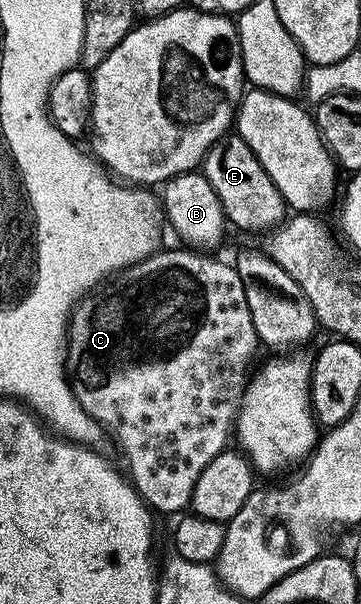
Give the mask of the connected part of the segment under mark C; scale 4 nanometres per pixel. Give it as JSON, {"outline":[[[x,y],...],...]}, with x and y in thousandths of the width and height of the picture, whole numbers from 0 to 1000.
{"outline":[[[526,411],[504,414],[440,412],[413,421],[399,430],[349,440],[321,454],[307,454],[291,467],[271,469],[249,485],[238,487],[205,505],[188,528],[188,558],[177,581],[177,599],[188,608],[188,624],[205,641],[211,662],[249,684],[296,714],[316,717],[332,743],[349,750],[349,762],[360,768],[357,790],[366,803],[391,821],[396,831],[418,846],[493,854],[524,839],[532,815],[543,808],[543,795],[554,795],[554,781],[615,745],[629,743],[634,725],[640,730],[659,680],[670,675],[687,649],[693,614],[687,609],[704,593],[720,565],[704,546],[698,523],[676,485],[676,470],[640,435],[598,430],[590,422],[540,417]]]}

